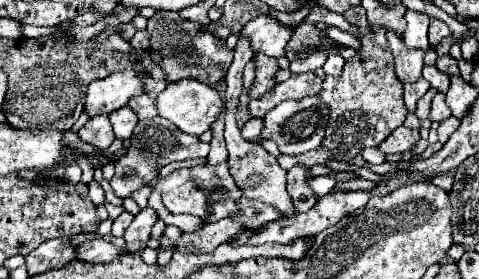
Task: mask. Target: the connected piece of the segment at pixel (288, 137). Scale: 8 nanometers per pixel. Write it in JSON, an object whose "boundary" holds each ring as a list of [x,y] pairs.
{"boundary":[[[305,96],[303,100],[285,100],[283,104],[273,108],[263,118],[265,128],[261,134],[265,138],[273,140],[283,154],[297,156],[297,154],[303,154],[307,150],[317,148],[323,142],[325,128],[327,128],[327,116],[329,116],[327,106],[323,104],[323,100],[319,100],[319,96]]]}

